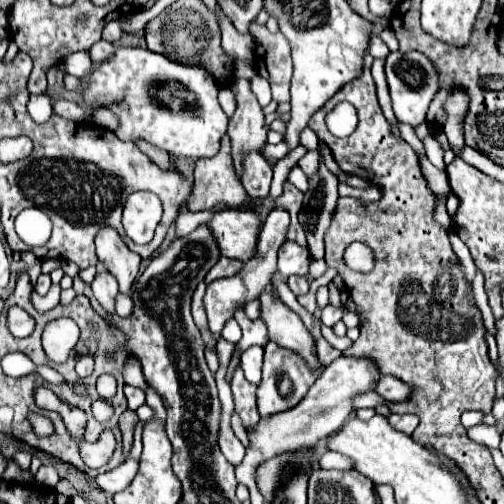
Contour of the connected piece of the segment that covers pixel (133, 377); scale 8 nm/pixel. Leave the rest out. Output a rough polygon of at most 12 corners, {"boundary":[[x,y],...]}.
{"boundary":[[135,356],[125,362],[125,384],[147,390],[141,364]]}

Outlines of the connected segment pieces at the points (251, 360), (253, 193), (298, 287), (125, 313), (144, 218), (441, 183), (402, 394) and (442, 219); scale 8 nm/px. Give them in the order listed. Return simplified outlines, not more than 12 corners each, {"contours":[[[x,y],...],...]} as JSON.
{"contours":[[[251,346],[241,354],[245,378],[259,386],[264,348]],[[261,152],[243,156],[241,184],[251,198],[269,194],[273,170]],[[293,276],[287,280],[296,295],[309,292],[305,276]],[[117,294],[116,313],[123,318],[133,311],[133,300],[125,294]],[[152,193],[129,196],[125,234],[147,244],[161,220],[161,200]],[[419,156],[423,178],[435,194],[451,192],[447,174]],[[379,376],[375,392],[389,402],[409,398],[409,388],[395,376]],[[447,194],[439,196],[434,218],[449,230],[452,220],[446,209]]]}

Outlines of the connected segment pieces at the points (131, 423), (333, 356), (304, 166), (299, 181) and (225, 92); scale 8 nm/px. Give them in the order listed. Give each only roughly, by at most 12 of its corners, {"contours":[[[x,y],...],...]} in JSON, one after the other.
{"contours":[[[125,410],[119,418],[123,434],[123,456],[133,444],[133,430],[139,422],[133,410]],[[325,340],[317,342],[321,366],[329,366],[341,352]],[[307,152],[299,166],[307,176],[317,170],[319,152]],[[293,166],[287,174],[295,188],[307,190],[307,176]],[[229,88],[219,92],[219,104],[227,118],[235,112],[235,98]]]}

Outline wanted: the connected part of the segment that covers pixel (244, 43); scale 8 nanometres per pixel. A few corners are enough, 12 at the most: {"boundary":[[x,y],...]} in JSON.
{"boundary":[[221,14],[223,52],[233,60],[254,60],[253,36],[239,34]]}

